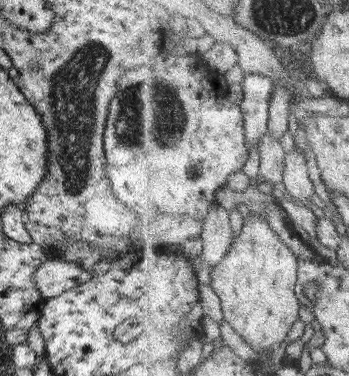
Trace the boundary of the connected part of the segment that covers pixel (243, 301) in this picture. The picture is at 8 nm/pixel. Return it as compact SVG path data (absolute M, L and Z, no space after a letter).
M263 210L260 214L253 213L246 217L242 232L234 239L231 250L226 255L227 257L212 269L210 274L210 287L220 298L223 318L257 353L279 347L280 343L287 339L286 335L291 331L293 323L299 319L299 309L301 309L296 294L298 259L291 246L275 233Z

